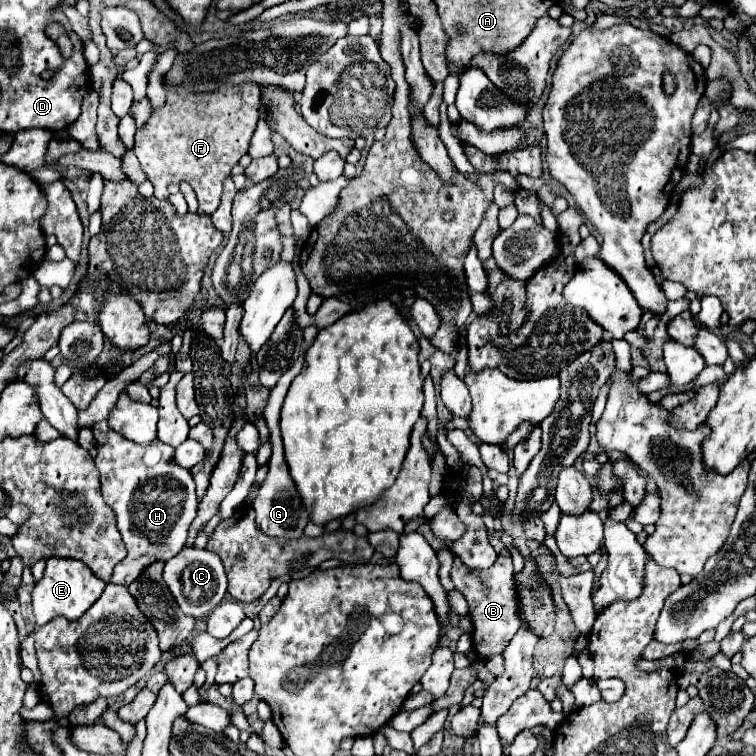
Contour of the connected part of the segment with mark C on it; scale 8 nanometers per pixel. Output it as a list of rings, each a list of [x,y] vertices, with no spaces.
[[[182,549],[172,561],[166,563],[164,567],[164,581],[174,595],[176,603],[186,615],[192,615],[196,619],[212,613],[212,609],[222,601],[226,593],[226,573],[222,567],[220,557],[208,549]]]

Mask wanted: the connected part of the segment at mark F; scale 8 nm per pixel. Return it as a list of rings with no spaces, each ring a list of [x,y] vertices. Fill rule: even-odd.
[[[164,85],[164,89],[168,91],[168,101],[162,109],[152,109],[150,121],[142,129],[138,129],[136,141],[134,141],[134,153],[144,173],[154,185],[156,199],[166,199],[170,183],[186,181],[196,191],[198,213],[212,215],[214,209],[220,205],[224,179],[230,175],[232,167],[240,161],[240,157],[248,151],[256,123],[260,119],[260,113],[258,113],[260,87],[258,85],[224,85],[220,93],[208,93],[204,97],[196,97],[194,93],[188,93],[184,89],[176,89],[176,93],[170,93],[168,85]]]

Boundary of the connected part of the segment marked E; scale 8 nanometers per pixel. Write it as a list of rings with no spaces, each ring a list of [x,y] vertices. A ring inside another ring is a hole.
[[[52,557],[46,561],[44,577],[36,583],[32,591],[32,605],[34,605],[35,627],[48,623],[56,615],[64,615],[68,621],[76,621],[82,617],[102,595],[106,583],[100,581],[82,561],[74,559],[58,559]]]

